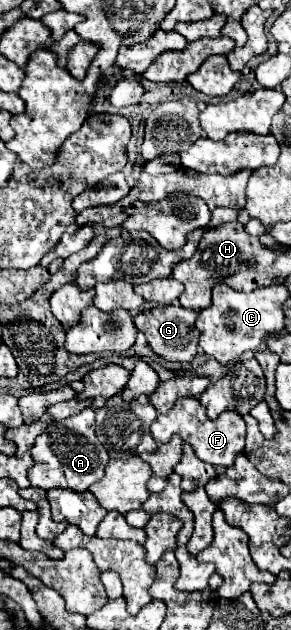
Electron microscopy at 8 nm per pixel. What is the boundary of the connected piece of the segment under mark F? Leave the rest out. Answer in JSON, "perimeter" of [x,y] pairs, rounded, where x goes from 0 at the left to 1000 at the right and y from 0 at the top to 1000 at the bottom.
{"perimeter":[[[639,629],[612,632],[591,651],[577,657],[550,657],[522,673],[522,692],[543,705],[577,702],[591,689],[612,689],[639,705],[653,705],[687,730],[735,740],[784,740],[797,737],[797,730],[811,730],[811,721],[838,714],[845,673],[818,654],[763,654],[742,667],[722,667],[687,635]]]}

